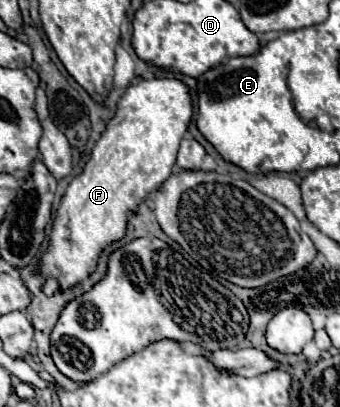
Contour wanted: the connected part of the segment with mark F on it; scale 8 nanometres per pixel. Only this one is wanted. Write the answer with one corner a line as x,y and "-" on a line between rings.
155,77
155,79
143,79
127,87
127,91
123,93
119,101
119,109
115,117
109,121
107,129
97,141
83,173
69,183
61,199
61,207
55,217
49,249
43,255
43,263
39,267
39,271
45,277
57,279
59,287
65,289
85,279
95,269
97,255
103,251
103,247
109,245
111,241
119,241
125,235
125,217
133,213
133,209
139,203
143,203
145,197
173,173
177,149
189,127
187,123
191,121
191,115
193,115
193,101
191,101
187,85
181,79

